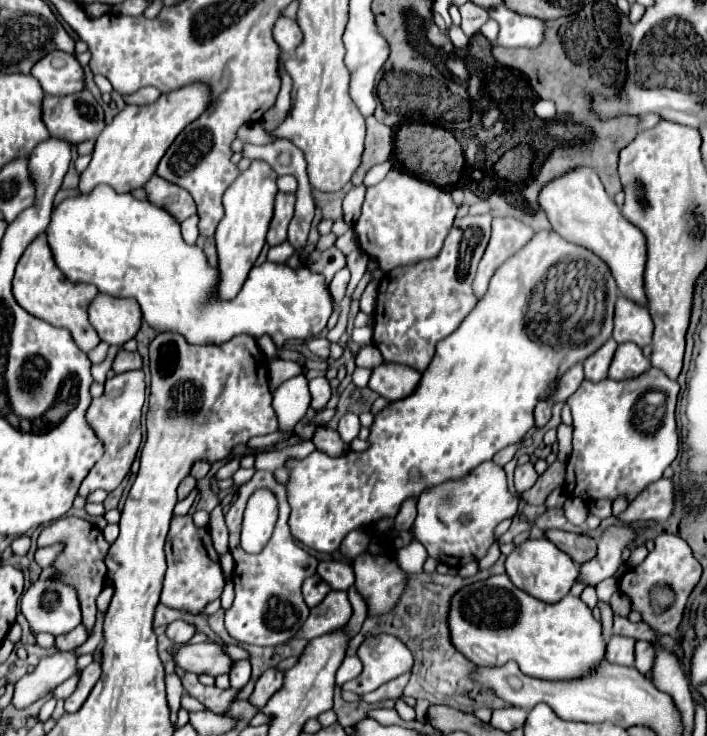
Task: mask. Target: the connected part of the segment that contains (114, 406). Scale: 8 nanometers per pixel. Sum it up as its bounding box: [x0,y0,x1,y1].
[79,370,145,498]

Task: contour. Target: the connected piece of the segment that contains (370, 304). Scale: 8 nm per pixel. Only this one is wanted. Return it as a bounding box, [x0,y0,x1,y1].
[361,280,379,314]

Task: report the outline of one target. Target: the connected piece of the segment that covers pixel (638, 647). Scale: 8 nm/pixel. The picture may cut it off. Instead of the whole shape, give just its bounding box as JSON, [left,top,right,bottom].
[635,640,655,676]

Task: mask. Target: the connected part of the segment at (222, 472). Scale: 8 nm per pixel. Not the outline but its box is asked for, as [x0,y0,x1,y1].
[215,458,239,480]

